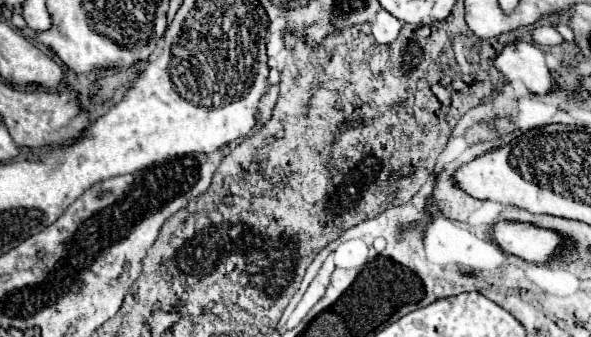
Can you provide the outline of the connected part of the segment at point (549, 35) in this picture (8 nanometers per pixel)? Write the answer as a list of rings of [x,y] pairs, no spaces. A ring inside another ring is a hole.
[[[532,26],[532,38],[538,44],[562,44],[562,36],[554,28]]]

